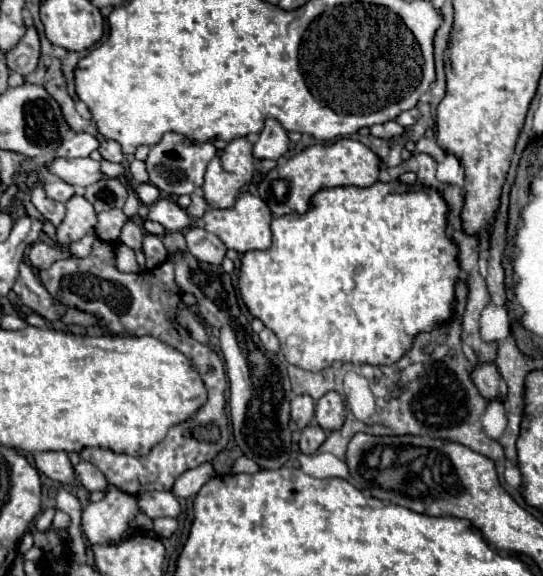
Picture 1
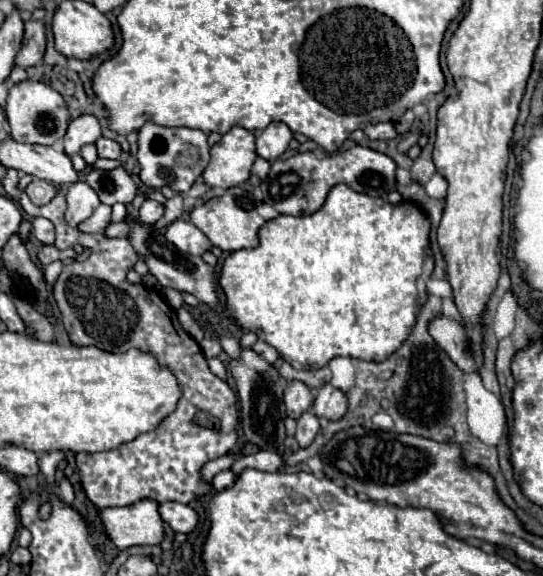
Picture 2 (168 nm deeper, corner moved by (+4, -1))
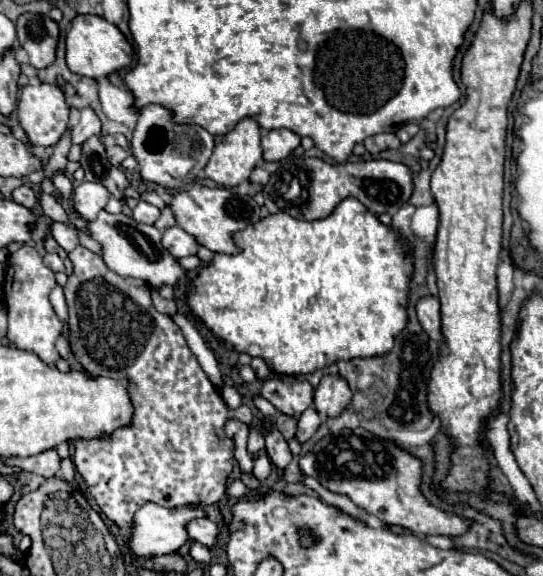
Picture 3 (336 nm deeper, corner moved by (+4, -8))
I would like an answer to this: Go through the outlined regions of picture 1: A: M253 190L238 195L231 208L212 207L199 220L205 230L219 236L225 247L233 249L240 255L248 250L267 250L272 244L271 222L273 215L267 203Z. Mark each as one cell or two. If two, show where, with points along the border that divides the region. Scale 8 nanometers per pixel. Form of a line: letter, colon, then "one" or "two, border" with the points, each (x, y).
A: one

